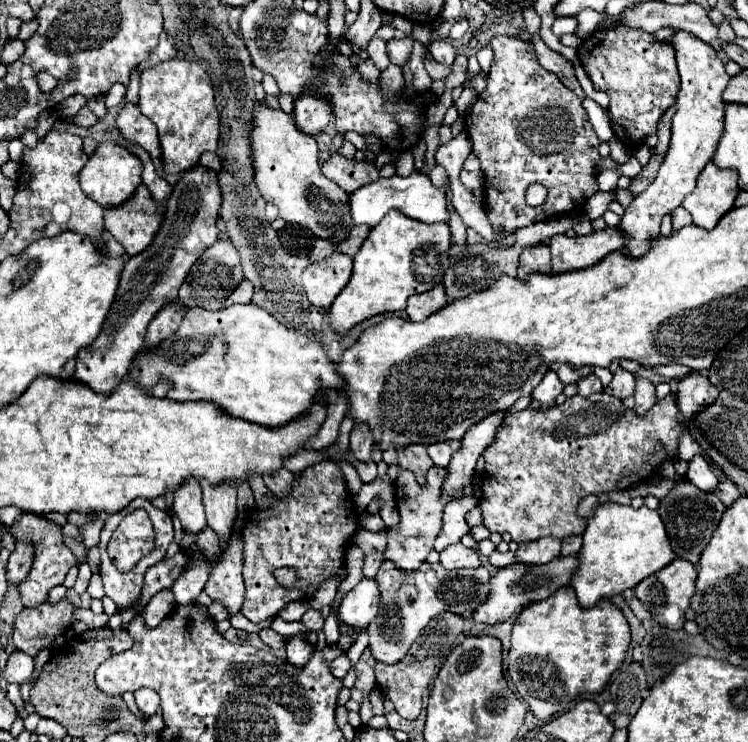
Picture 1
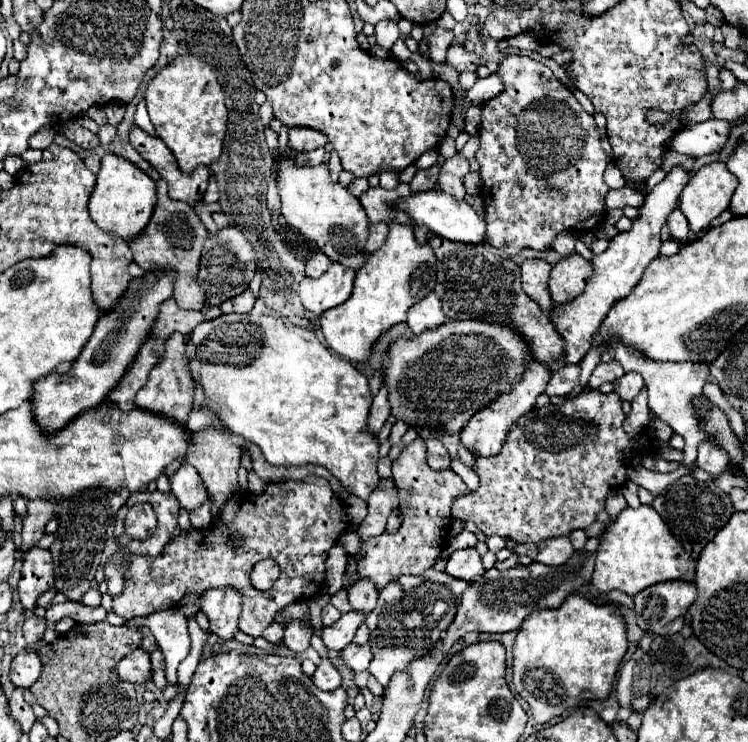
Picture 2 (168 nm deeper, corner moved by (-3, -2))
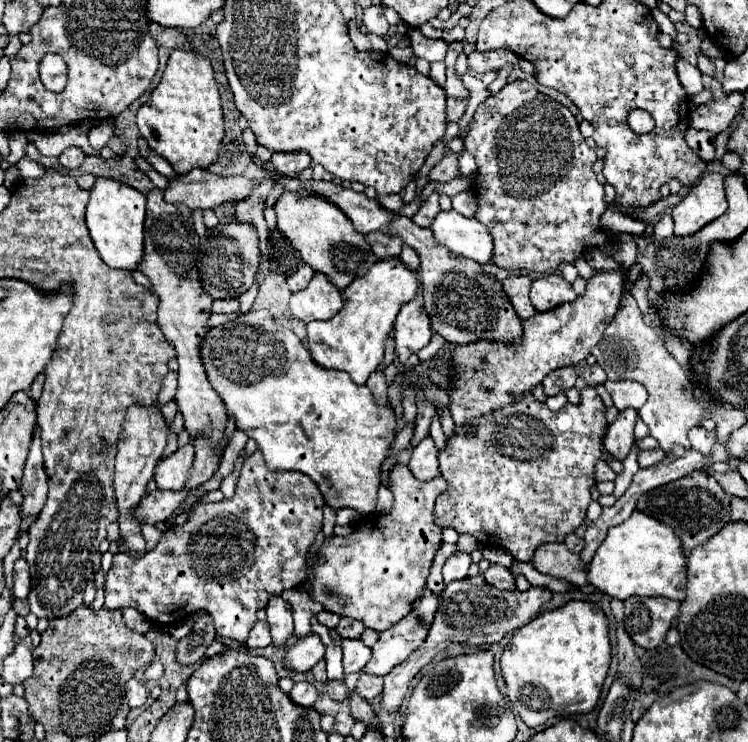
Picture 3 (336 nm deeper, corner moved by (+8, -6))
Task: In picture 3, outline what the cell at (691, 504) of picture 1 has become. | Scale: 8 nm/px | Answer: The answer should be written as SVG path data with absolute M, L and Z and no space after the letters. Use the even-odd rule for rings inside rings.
M696 470L676 482L660 486L652 492L640 496L636 508L652 518L668 524L682 538L682 550L690 554L690 550L698 544L704 544L714 534L718 534L732 518L730 518L730 496L720 488L720 484L702 470Z

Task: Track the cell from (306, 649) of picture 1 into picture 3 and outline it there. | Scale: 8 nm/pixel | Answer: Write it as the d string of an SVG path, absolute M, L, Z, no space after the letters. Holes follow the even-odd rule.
M272 596L266 604L268 624L272 630L272 640L276 646L282 646L292 634L294 634L294 622L292 622L292 608L282 596Z

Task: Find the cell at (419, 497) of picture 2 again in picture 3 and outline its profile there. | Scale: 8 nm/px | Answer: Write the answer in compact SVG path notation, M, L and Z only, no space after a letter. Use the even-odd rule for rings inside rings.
M398 464L392 474L392 494L394 494L394 506L384 516L372 516L372 532L362 532L362 520L354 524L354 532L348 536L328 536L324 538L324 544L316 552L316 564L314 564L314 580L312 580L312 594L314 600L324 606L328 612L336 612L338 616L348 616L354 620L360 620L366 628L372 628L376 632L384 632L398 624L410 610L416 600L424 594L426 578L434 560L436 550L442 544L442 528L434 524L434 502L436 498L446 490L446 480L438 476L430 482L420 482L412 476L412 472Z

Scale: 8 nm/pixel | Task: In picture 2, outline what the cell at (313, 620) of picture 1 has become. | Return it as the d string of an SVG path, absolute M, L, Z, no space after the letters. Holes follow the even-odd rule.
M327 604L327 606L321 610L323 626L331 626L331 624L335 624L335 622L339 620L339 616L341 616L341 612L339 612L335 606L331 606L331 604Z

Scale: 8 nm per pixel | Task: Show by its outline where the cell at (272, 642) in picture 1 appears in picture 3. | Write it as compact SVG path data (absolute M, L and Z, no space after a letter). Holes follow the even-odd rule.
M258 622L252 632L248 634L248 640L246 640L246 646L250 650L254 648L264 648L264 646L270 646L272 644L272 638L270 638L270 628L268 628L268 622Z

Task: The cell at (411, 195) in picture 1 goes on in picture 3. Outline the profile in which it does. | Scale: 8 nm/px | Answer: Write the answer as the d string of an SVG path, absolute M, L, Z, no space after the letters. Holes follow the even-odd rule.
M454 210L438 212L430 230L434 232L436 242L448 246L454 254L478 264L492 262L492 236L476 218L464 218Z

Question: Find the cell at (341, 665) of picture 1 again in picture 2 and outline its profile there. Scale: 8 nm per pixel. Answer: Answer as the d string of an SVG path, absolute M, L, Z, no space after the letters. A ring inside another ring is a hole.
M323 660L323 664L313 674L313 682L315 682L317 688L335 690L335 688L341 686L341 672L331 662Z

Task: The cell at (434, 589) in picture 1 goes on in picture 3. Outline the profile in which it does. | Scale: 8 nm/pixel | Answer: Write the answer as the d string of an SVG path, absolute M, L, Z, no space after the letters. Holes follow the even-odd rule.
M428 588L424 590L424 596L420 602L416 602L416 606L412 608L412 612L408 616L404 616L394 628L386 630L386 632L380 632L380 640L374 644L372 648L372 658L370 662L364 666L364 672L366 674L374 674L374 676L386 676L396 664L404 662L410 652L414 652L424 640L426 640L426 634L428 634L428 628L434 620L434 614L436 614L436 608L438 608L438 596L432 594Z

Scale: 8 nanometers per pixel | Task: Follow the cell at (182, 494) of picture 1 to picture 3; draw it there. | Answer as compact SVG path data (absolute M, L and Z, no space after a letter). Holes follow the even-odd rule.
M186 444L182 448L178 448L174 454L166 456L156 466L156 472L154 472L156 486L160 490L182 490L188 480L188 472L192 468L192 460L194 460L192 444Z

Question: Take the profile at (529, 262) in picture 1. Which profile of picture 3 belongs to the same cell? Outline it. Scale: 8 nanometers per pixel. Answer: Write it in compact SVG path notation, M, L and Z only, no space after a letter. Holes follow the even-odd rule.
M508 276L506 280L502 280L504 294L508 296L508 300L514 306L520 320L526 320L536 312L534 306L530 304L530 298L528 298L530 284L532 282L530 282L528 276Z

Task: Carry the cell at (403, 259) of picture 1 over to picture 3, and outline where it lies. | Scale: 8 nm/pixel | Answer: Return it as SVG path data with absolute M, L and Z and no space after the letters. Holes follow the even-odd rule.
M400 258L376 262L366 276L354 280L344 292L344 308L328 322L310 322L308 340L310 356L322 368L348 372L356 384L366 384L368 376L380 366L384 358L384 342L392 332L400 308L416 296L418 282Z

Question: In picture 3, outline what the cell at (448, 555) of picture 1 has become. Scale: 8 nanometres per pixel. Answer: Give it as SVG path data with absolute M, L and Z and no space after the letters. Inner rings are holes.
M464 552L452 554L444 564L444 584L450 584L454 580L464 580L468 576L468 566L472 564L470 556Z

